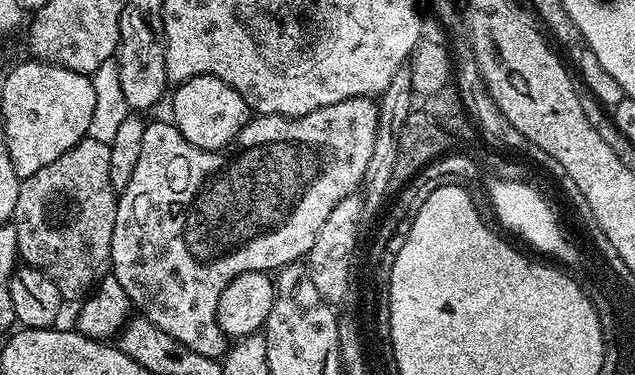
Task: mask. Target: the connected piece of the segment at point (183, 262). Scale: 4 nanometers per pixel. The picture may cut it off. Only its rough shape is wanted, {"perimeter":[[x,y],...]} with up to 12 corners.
{"perimeter":[[377,100],[256,115],[232,159],[149,122],[110,274],[220,359],[218,297],[303,260]]}

